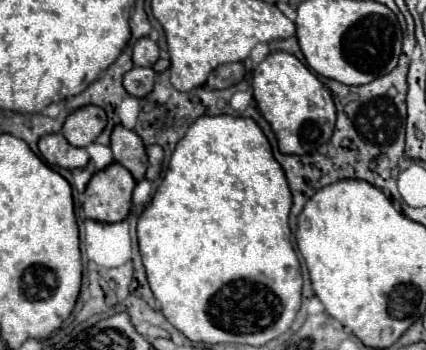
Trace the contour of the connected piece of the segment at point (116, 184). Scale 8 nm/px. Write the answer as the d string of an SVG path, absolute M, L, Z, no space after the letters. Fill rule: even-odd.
M112 162L104 170L98 170L86 186L86 202L82 210L86 218L98 222L120 222L130 212L130 200L136 180L120 162Z

